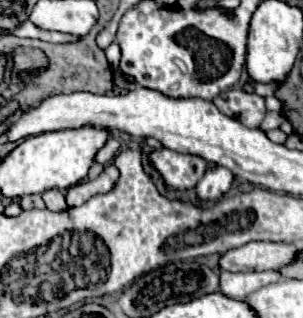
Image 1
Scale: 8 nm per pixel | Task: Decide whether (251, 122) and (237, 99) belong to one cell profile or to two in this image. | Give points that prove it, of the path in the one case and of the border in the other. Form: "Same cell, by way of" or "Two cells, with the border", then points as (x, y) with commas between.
Same cell, by way of (252, 107)

